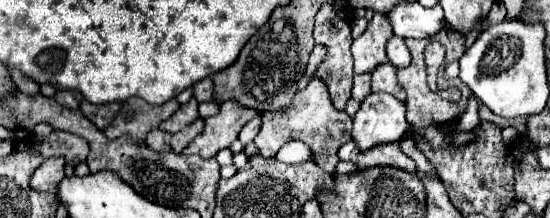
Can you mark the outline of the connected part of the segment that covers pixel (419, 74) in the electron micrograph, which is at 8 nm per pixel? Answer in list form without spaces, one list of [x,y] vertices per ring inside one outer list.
[[[405,39],[405,45],[409,47],[411,51],[411,65],[407,69],[397,69],[397,79],[401,83],[401,87],[405,89],[407,93],[407,121],[415,127],[425,127],[425,125],[443,125],[447,121],[455,121],[461,117],[461,113],[465,111],[467,107],[467,99],[469,99],[469,91],[463,91],[463,97],[459,103],[451,103],[451,101],[445,101],[441,99],[437,93],[429,91],[429,85],[427,85],[427,67],[425,67],[425,61],[423,61],[423,51],[427,47],[429,39]]]

